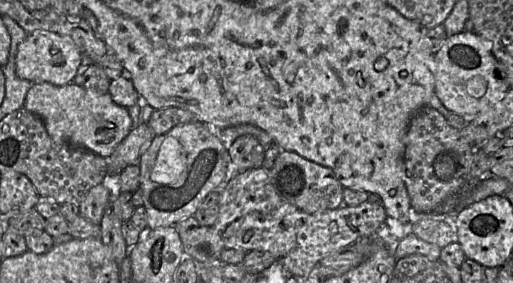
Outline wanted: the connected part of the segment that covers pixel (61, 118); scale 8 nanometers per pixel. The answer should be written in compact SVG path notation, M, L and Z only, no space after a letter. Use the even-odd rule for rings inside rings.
M74 82L63 86L35 83L27 92L23 107L43 120L55 142L83 147L104 158L113 153L133 128L128 109L117 105L109 93L96 94Z

